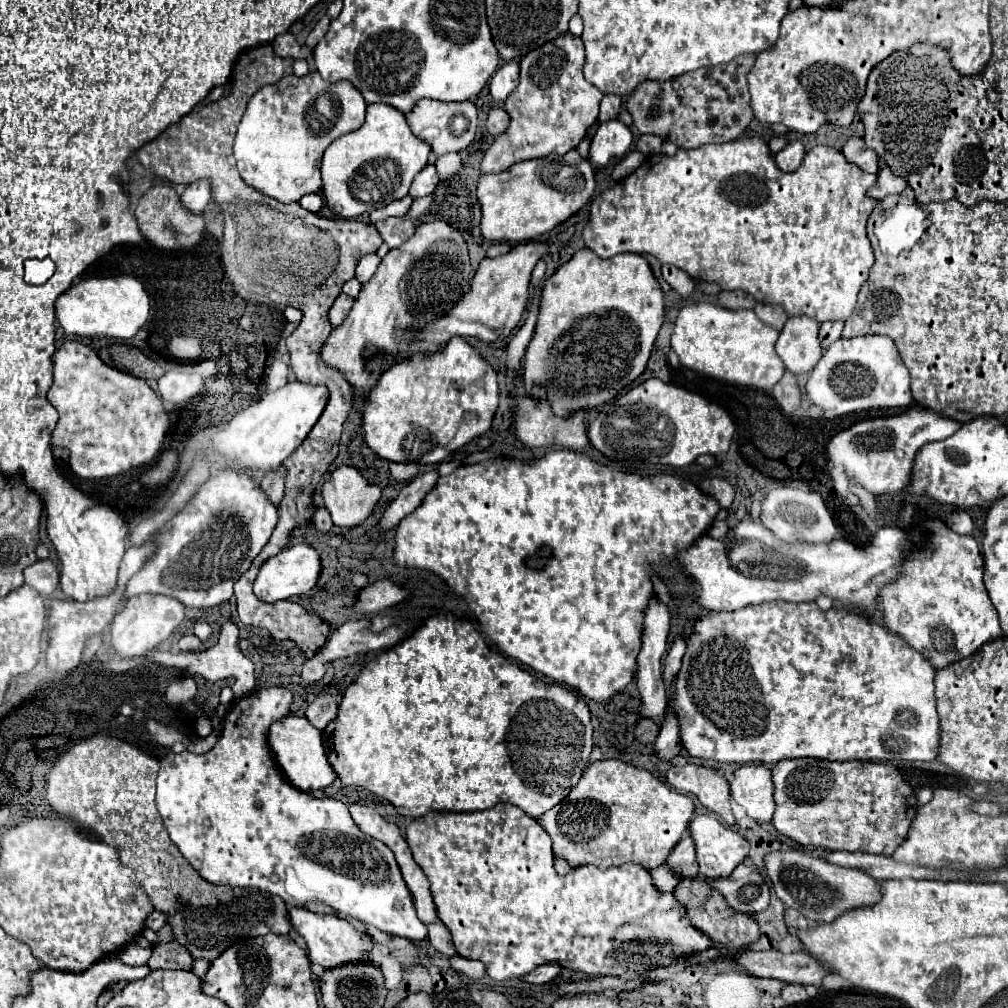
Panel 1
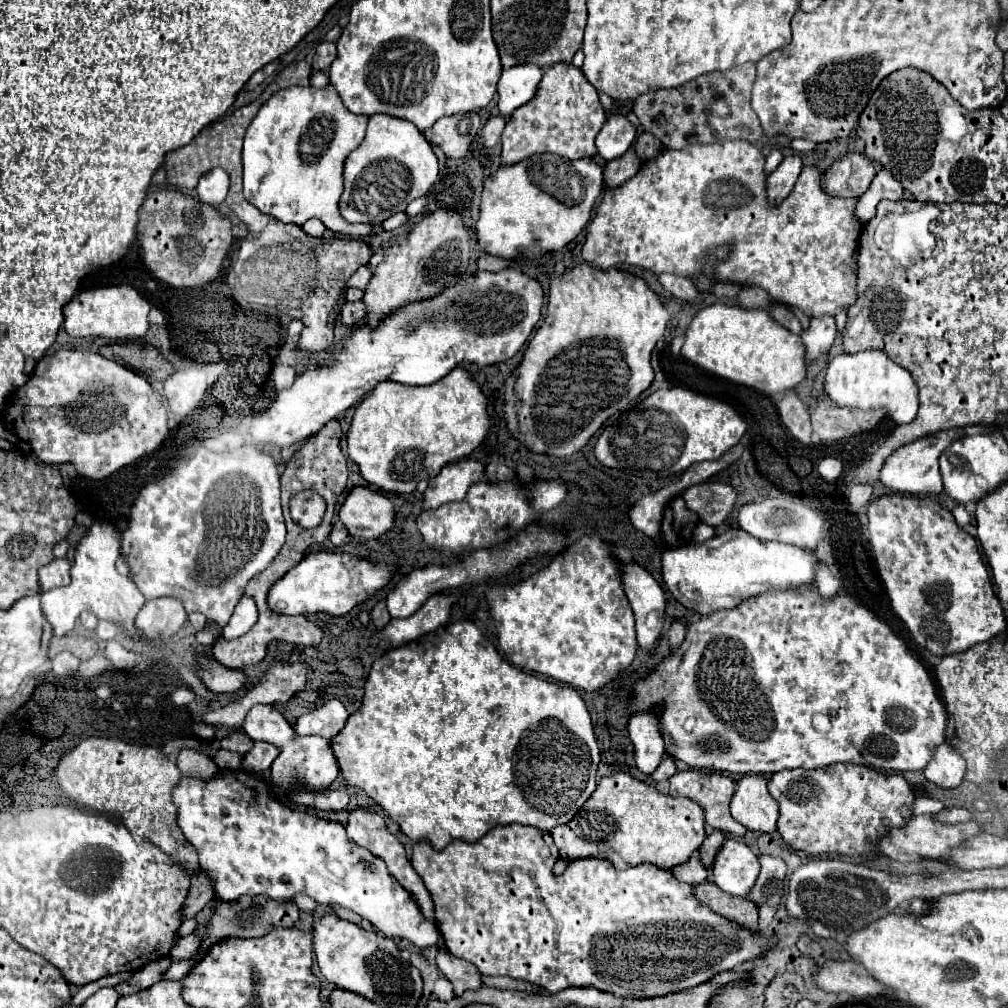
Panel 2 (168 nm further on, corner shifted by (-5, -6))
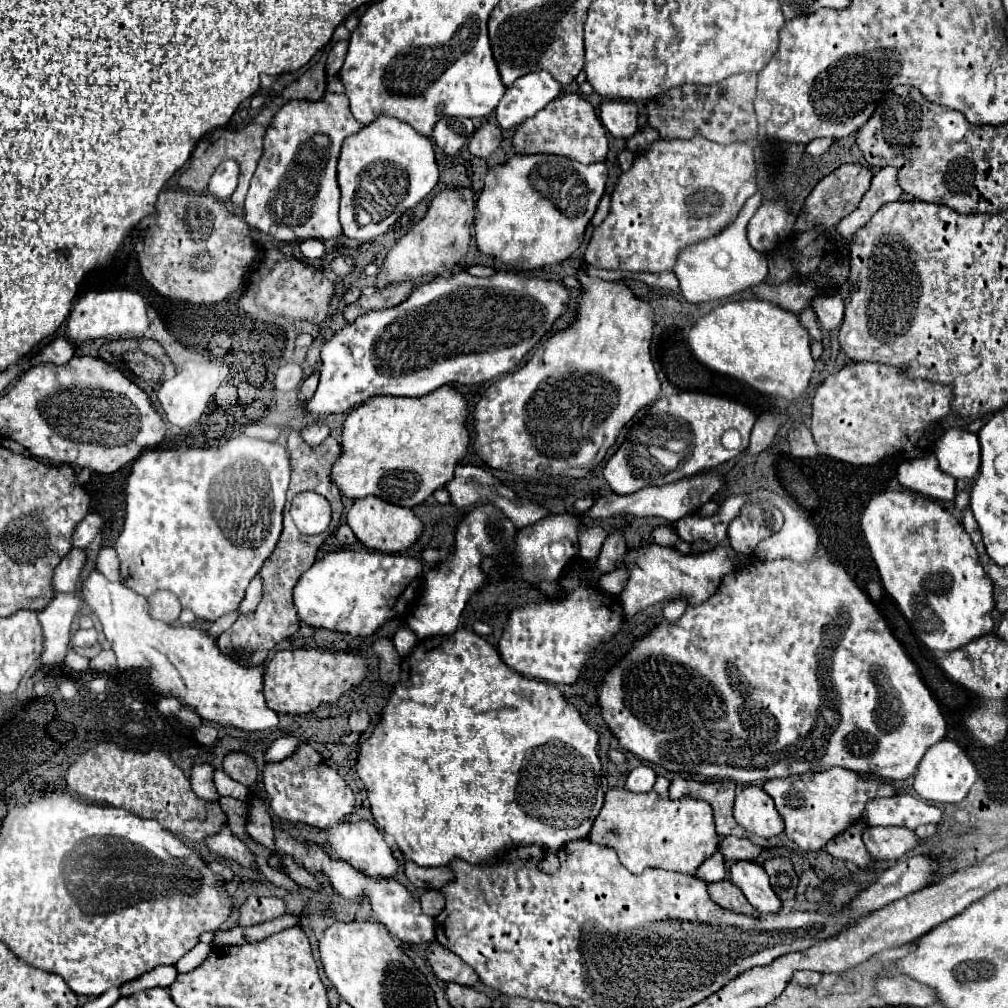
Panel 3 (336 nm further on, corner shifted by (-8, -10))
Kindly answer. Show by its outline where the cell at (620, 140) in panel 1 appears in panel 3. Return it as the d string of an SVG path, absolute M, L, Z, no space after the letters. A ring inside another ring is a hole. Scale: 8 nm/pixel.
M604 102L600 108L600 120L612 132L614 138L630 138L636 132L638 108L632 102Z

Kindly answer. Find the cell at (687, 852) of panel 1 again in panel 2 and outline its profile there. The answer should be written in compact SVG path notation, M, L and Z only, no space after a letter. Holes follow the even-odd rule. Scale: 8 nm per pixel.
M713 830L713 832L705 838L705 842L701 844L701 848L699 848L699 858L701 858L709 868L713 866L715 854L719 852L719 846L721 846L725 840L727 840L727 836L725 836L723 832Z

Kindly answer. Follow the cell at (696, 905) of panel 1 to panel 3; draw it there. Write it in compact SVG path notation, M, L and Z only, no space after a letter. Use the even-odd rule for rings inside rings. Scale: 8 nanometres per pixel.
M730 880L708 884L708 894L718 906L726 910L740 912L740 914L754 914L754 908L746 902L746 898L742 898L742 892Z

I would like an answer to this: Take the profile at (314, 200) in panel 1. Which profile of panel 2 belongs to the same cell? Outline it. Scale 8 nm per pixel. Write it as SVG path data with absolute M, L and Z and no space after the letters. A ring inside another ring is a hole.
M313 218L313 220L307 220L303 226L301 226L309 236L323 236L323 232L325 232L325 226L323 226L323 222L319 222L317 218Z

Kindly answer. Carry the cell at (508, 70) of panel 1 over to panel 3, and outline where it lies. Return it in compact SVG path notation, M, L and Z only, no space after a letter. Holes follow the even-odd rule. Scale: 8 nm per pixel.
M546 70L524 74L506 90L496 108L500 128L516 128L522 120L540 112L560 92L560 84L550 74L546 74Z

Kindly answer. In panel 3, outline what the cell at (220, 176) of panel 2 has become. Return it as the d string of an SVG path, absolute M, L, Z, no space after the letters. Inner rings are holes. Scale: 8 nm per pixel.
M226 160L212 174L208 192L220 202L228 202L232 192L236 190L236 184L238 184L238 164L234 160Z

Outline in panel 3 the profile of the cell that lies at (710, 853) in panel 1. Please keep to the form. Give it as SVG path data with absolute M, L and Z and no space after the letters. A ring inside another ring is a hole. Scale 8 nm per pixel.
M736 860L730 866L728 878L730 878L730 882L734 886L738 886L742 890L742 894L754 906L756 912L772 914L772 912L780 910L782 902L774 894L772 886L768 882L768 874L766 874L766 870L758 862Z

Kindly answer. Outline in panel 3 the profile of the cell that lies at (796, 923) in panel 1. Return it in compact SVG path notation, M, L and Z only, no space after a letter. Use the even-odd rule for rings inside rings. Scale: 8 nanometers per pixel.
M798 972L794 974L794 980L800 984L800 986L816 986L820 982L822 974L818 972Z

